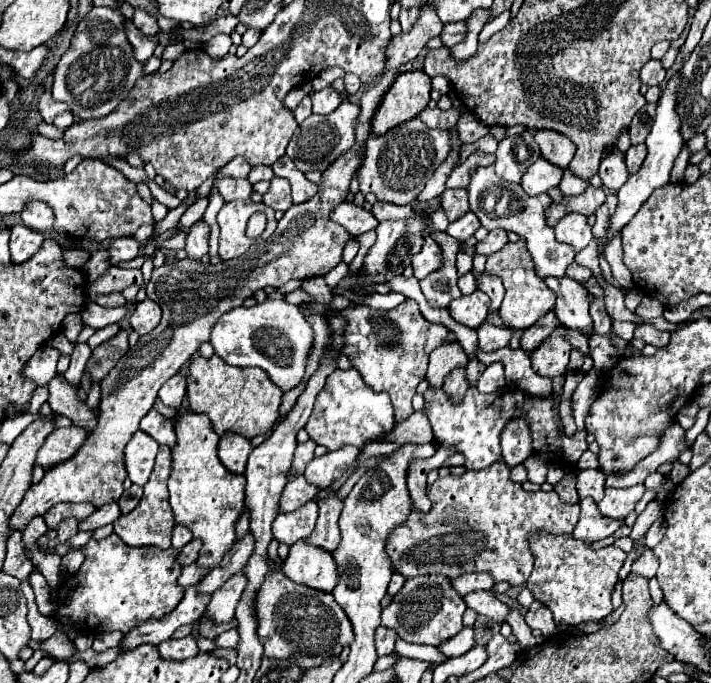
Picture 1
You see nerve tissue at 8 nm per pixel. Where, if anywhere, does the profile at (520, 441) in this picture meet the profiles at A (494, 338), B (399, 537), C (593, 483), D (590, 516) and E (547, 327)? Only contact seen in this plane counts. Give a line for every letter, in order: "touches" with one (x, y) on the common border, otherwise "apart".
A: apart
B: touches (505, 463)
C: apart
D: apart
E: apart

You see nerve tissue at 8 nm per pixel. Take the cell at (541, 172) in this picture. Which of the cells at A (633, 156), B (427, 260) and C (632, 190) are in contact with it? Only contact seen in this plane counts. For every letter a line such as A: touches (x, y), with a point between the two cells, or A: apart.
A: apart
B: apart
C: apart

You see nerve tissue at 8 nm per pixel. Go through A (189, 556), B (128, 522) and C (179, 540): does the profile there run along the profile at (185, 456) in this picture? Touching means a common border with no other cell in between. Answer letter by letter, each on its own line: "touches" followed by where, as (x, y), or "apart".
A: touches (200, 548)
B: touches (167, 488)
C: touches (187, 528)

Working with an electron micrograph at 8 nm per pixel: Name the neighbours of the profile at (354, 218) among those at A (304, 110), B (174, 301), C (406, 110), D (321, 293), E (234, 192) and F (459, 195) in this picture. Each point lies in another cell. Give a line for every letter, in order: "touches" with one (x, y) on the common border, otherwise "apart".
A: apart
B: touches (339, 223)
C: apart
D: apart
E: apart
F: apart

